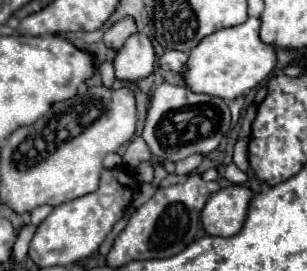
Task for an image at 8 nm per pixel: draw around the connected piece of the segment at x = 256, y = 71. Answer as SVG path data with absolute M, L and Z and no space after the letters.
M248 17L242 25L220 29L204 37L198 47L190 51L184 81L194 93L208 93L224 101L232 101L258 83L262 83L276 65L276 47L260 39L260 19Z

